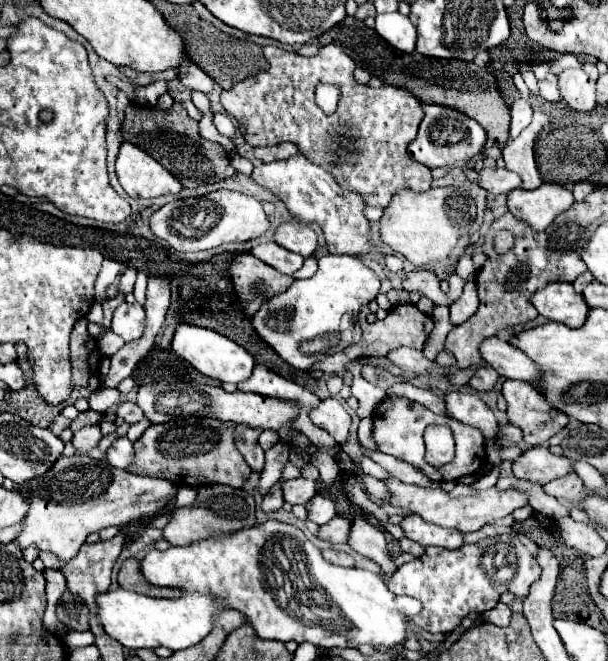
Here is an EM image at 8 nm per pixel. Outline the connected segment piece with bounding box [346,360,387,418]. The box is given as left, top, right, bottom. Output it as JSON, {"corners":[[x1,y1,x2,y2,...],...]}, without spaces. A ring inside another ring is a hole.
{"corners":[[355,360,346,366,346,371,353,375,353,384,351,384,351,392,353,396,359,400,359,418,369,416,369,412,373,412,377,408,377,404,381,404,387,398,387,392,371,382,367,382,361,376,363,364,360,360]]}

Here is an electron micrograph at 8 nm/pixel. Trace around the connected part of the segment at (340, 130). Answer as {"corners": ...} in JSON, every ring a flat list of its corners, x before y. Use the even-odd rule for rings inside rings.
{"corners":[[327,44,319,50,317,56,305,58,297,52,287,52,277,46,263,48,265,58,269,60,271,68,267,72,259,72,253,78,247,78,235,84,231,90,223,90,221,104,223,108,233,114,245,126,245,142,253,148,259,146,273,146,275,140,289,140,299,146,299,152,305,154,311,162,327,168,343,190,363,194,369,206,387,206,391,196,399,190,413,190,425,192,431,188,431,172,423,166,413,162,407,156,407,146,415,140,419,130,419,120,423,120,421,100,403,90,403,88,369,88,361,86,353,80,353,70,357,65,351,56,347,56,339,46],[317,84,337,84,341,86,341,98,337,110,327,116,315,104,315,86]]}

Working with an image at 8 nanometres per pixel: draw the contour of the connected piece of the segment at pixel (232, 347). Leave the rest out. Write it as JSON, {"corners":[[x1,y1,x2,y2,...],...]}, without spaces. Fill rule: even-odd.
{"corners":[[179,324,171,342,171,350,181,356,183,360,187,360,193,368,197,368,201,374,215,378,219,382,233,382,239,384,243,380,247,380,253,372,253,356,241,348,239,344,235,344,233,340,207,330,207,328,199,328,199,326,191,326,191,324]]}

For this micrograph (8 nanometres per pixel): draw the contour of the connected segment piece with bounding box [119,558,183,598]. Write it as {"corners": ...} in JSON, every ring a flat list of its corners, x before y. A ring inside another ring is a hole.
{"corners":[[127,558,119,570,119,586,123,590,133,590,145,596,155,596,155,598,175,598,181,596,183,592,179,588,163,588,163,586,153,586,149,584,139,568,139,560]]}

